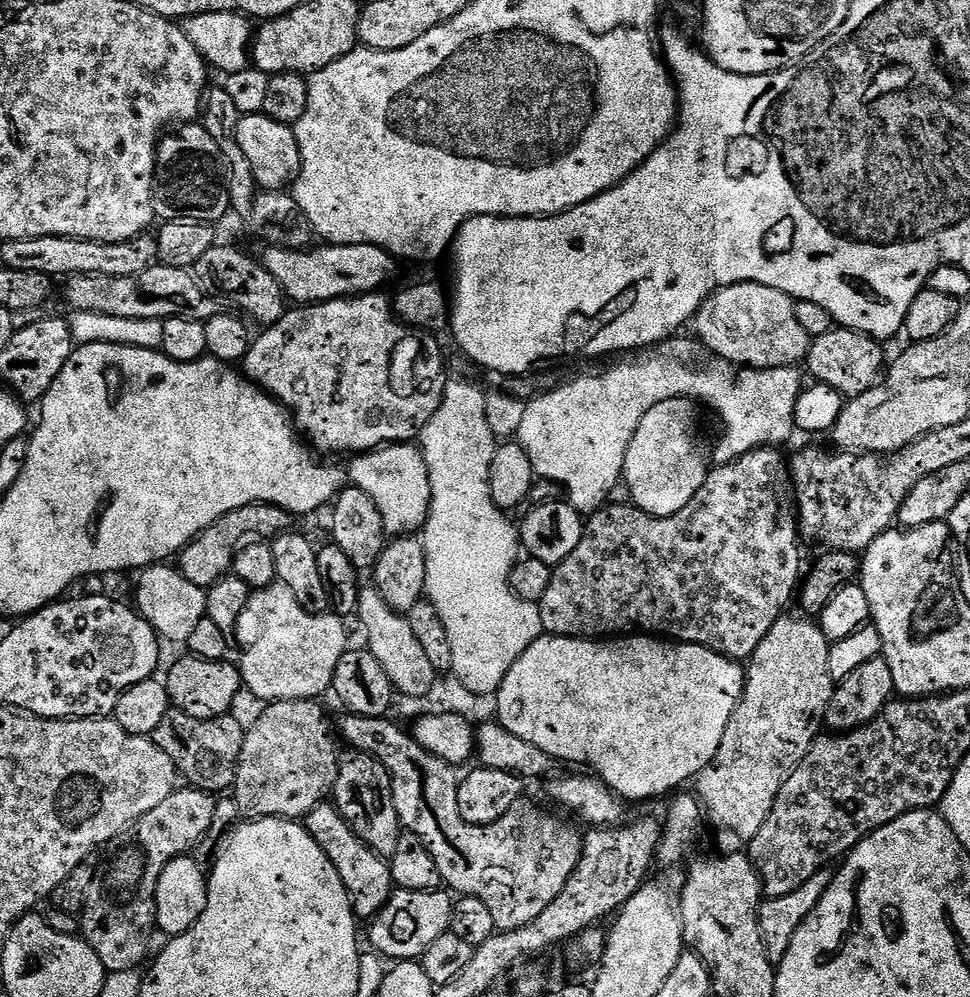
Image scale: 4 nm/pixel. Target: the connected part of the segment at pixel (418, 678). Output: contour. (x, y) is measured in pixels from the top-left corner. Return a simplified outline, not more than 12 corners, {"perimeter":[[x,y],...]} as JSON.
{"perimeter":[[374,586],[360,589],[367,651],[402,695],[422,696],[438,675],[407,615]]}

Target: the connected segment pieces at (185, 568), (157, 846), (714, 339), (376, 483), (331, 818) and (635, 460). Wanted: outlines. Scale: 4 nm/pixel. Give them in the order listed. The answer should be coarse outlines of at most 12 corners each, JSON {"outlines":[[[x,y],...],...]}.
{"outlines":[[[274,504],[230,510],[178,554],[181,574],[212,588],[242,542],[271,542],[294,517]],[[181,787],[97,867],[79,927],[109,973],[149,959],[158,878],[214,822]],[[720,288],[694,317],[732,366],[791,368],[810,337],[792,297]],[[415,443],[351,457],[351,487],[374,498],[384,535],[419,533],[430,474]],[[335,803],[302,823],[322,846],[357,917],[394,891],[388,860],[354,834]],[[697,401],[650,411],[626,450],[631,503],[673,516],[710,471]]]}

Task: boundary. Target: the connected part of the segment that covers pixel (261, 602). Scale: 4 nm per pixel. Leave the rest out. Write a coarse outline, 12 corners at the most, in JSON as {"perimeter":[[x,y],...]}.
{"perimeter":[[282,583],[238,618],[242,684],[316,700],[349,651],[345,621]]}

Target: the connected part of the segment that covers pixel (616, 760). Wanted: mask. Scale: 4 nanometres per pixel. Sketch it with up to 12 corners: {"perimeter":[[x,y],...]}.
{"perimeter":[[541,634],[498,722],[625,801],[718,754],[745,675],[651,634]]}

